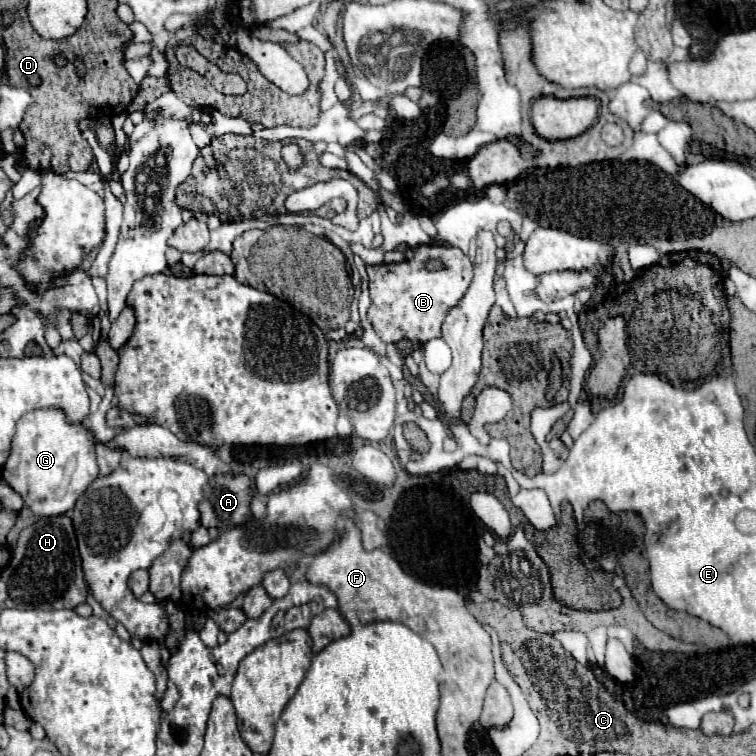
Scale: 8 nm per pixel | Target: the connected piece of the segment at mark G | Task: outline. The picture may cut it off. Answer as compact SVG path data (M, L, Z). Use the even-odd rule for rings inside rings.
M57 408L25 414L17 424L9 460L1 468L1 476L21 494L25 504L37 516L67 514L85 488L99 476L95 462L95 438L81 424L69 424Z

